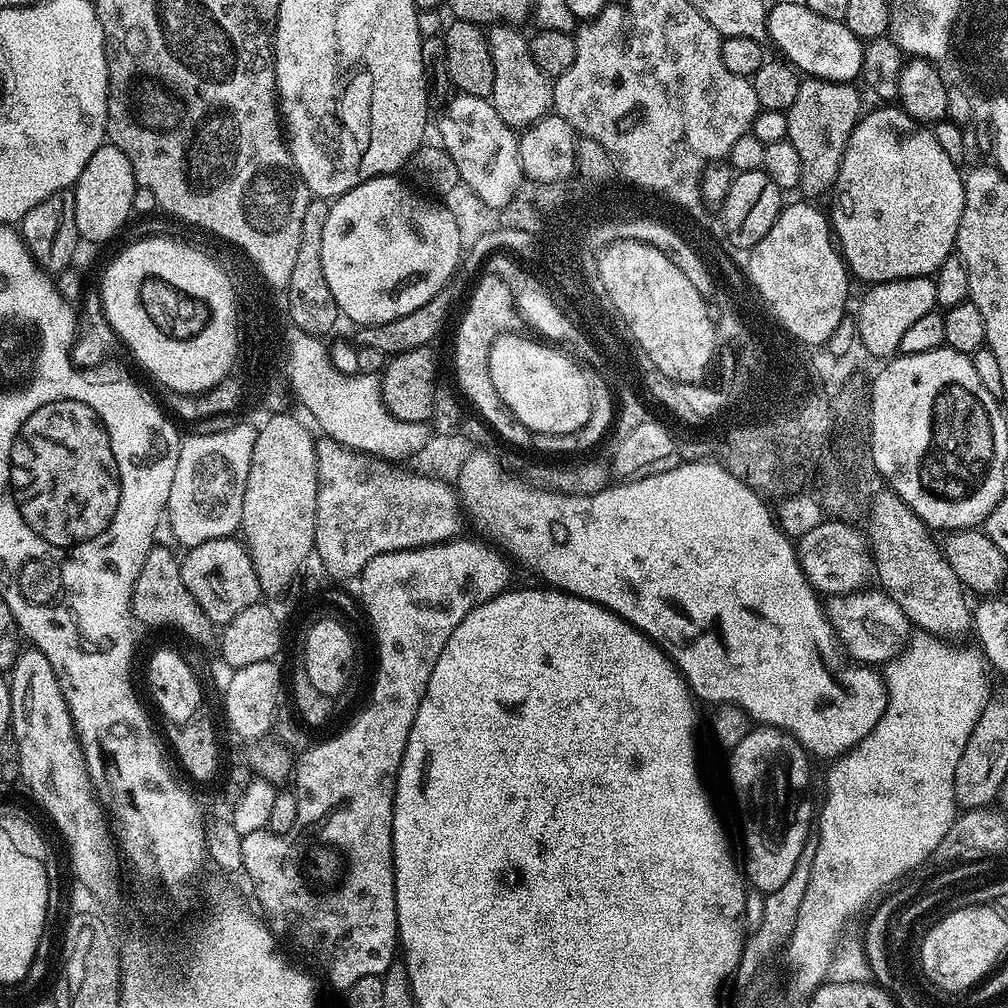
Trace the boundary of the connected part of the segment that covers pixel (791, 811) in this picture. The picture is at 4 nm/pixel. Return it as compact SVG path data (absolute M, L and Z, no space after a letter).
M767 726L753 727L727 756L728 780L744 827L743 875L760 894L777 891L793 873L802 846L814 828L812 796L808 793L808 783L812 780L808 773L810 757L793 736Z

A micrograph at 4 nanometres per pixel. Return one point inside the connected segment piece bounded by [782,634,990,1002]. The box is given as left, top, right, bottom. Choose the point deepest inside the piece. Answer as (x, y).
(890, 800)

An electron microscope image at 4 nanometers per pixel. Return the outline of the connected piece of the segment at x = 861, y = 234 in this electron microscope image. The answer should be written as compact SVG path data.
M876 106L873 112L865 111L861 115L860 120L854 126L854 130L850 134L850 138L846 142L846 150L842 154L842 162L840 163L840 169L838 170L838 178L836 179L834 185L834 197L836 196L836 201L832 204L832 212L830 211L830 227L834 233L835 239L838 241L839 251L844 257L845 265L853 277L856 276L860 280L865 280L865 285L871 286L874 284L881 284L887 280L901 280L902 278L914 278L915 276L932 276L936 273L937 270L942 266L942 262L946 262L946 258L950 255L953 255L955 246L956 246L956 235L958 234L958 222L962 218L962 206L964 205L964 178L959 168L957 161L951 160L946 154L946 150L942 150L942 146L938 142L938 138L934 138L931 127L925 126L920 123L919 120L912 119L903 108L899 106Z

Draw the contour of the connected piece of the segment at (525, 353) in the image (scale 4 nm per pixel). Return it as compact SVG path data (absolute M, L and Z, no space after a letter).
M501 334L496 337L490 346L489 358L494 387L502 402L531 433L564 433L567 428L576 429L576 424L588 416L588 388L582 388L582 380L576 380L576 369L580 364L567 351L536 340L527 340L524 334Z

